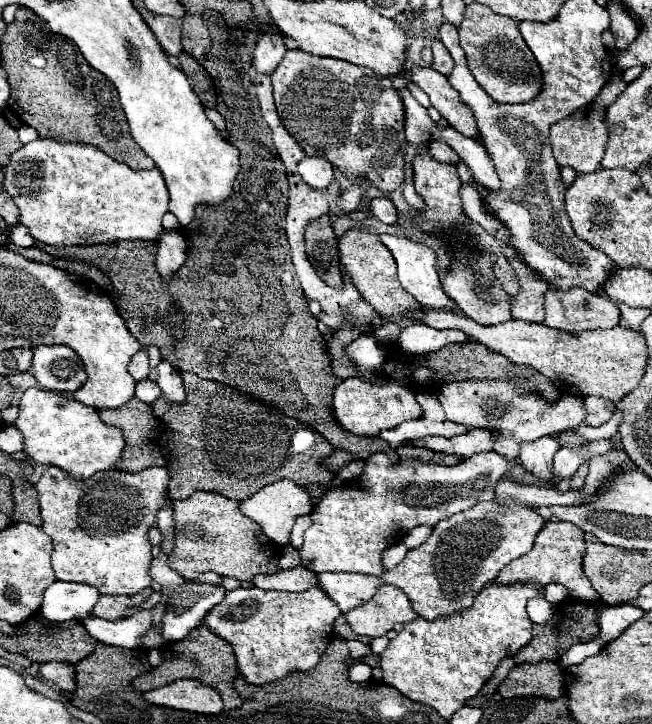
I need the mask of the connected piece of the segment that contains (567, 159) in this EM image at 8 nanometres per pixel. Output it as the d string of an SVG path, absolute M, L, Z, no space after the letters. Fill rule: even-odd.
M622 74L610 78L610 82L604 84L604 88L600 90L600 94L596 96L594 102L576 110L574 114L556 122L550 128L550 142L552 142L552 150L554 150L554 158L556 158L558 166L572 166L580 174L588 174L588 172L594 172L600 168L600 162L602 162L602 156L606 150L606 142L608 142L606 110L608 110L608 104L612 104L620 96L620 92L624 92L626 86L628 84L624 84Z

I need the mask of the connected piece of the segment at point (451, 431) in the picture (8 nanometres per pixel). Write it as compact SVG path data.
M428 392L418 394L418 402L424 410L420 420L412 420L406 424L400 424L392 430L382 430L380 438L386 440L392 448L398 448L404 442L412 442L416 438L424 436L444 436L444 438L454 438L460 434L466 434L468 428L464 424L450 422L442 410L442 404Z

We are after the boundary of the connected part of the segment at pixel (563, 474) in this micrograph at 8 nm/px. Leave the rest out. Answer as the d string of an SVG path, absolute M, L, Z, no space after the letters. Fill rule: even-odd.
M610 438L596 440L584 448L572 448L572 450L560 448L554 456L554 480L552 482L560 482L562 478L572 478L582 462L588 462L592 456L604 454L608 450L612 450Z

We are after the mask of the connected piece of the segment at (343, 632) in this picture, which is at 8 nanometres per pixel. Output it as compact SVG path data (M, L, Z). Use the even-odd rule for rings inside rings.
M340 614L338 618L336 618L336 622L334 622L334 634L338 636L338 638L344 638L344 640L358 640L358 642L364 642L364 644L370 644L372 640L370 640L370 636L360 636L360 634L356 634L352 628L350 628L350 624L346 622L346 618Z

